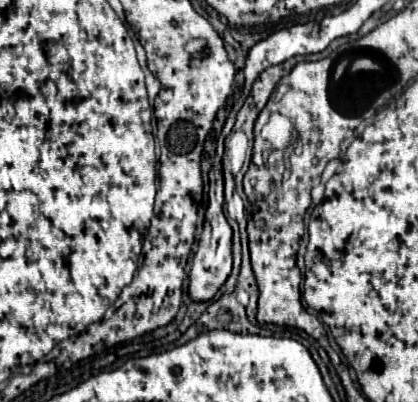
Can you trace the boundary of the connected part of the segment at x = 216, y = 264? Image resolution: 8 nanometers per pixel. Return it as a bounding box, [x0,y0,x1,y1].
[188,168,232,302]

